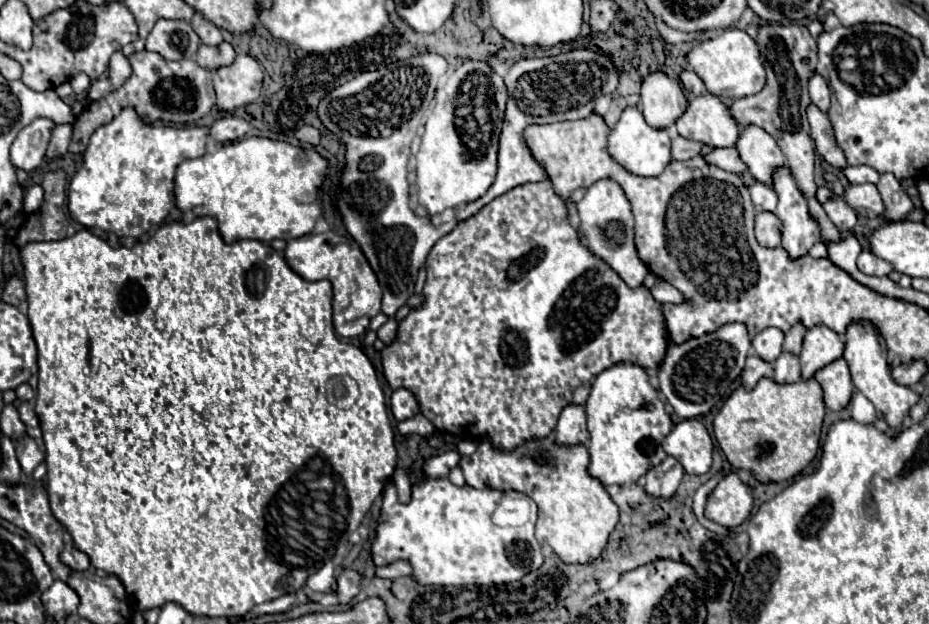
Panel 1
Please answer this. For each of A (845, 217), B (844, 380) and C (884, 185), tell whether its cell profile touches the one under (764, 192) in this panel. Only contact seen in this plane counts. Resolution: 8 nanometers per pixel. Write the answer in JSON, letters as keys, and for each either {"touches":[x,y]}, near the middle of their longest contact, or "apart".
{"A":"apart","B":"apart","C":"apart"}

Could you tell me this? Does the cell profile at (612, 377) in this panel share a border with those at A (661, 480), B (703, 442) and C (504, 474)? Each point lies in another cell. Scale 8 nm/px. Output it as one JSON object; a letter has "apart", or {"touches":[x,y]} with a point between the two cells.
{"A":{"touches":[654,466]},"B":{"touches":[664,437]},"C":{"touches":[588,471]}}

